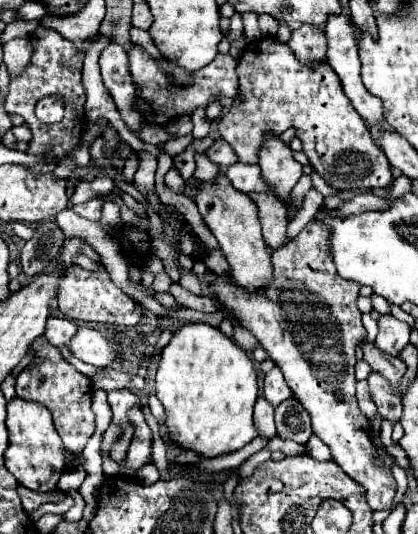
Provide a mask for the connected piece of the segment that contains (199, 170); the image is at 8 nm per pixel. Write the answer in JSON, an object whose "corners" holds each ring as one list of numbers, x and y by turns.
{"corners":[[205,152,195,156,196,170,194,177,202,181,214,181,220,172,220,168,215,163,211,162]]}

